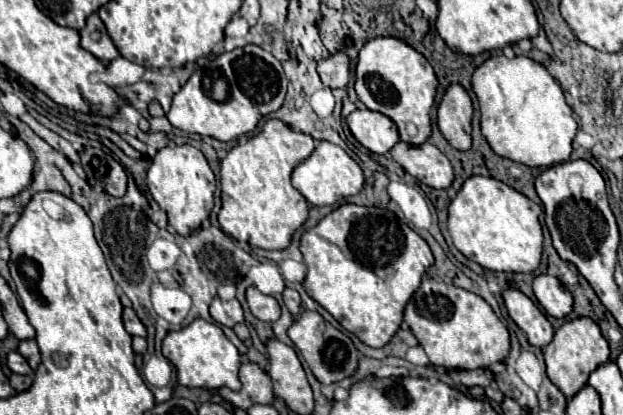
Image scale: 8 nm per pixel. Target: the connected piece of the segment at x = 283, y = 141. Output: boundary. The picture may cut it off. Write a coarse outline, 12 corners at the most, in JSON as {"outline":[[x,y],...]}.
{"outline":[[280,119],[222,159],[224,233],[286,249],[308,219],[316,149]]}

